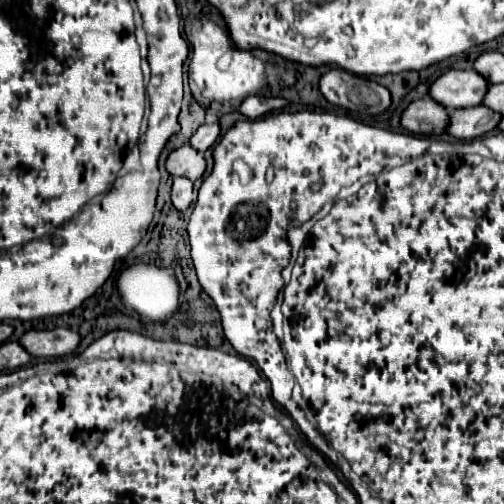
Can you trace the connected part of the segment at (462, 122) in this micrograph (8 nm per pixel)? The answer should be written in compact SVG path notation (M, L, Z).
M472 106L472 108L458 108L450 112L448 118L448 134L460 140L474 140L480 138L496 128L502 116L496 116L496 112L484 108L484 106Z

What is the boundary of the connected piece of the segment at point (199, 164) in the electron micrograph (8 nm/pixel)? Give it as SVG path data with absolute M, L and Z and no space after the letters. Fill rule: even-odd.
M190 144L180 146L178 150L172 150L166 160L166 170L172 176L184 176L190 180L196 180L206 170L206 160L200 152L196 152Z

